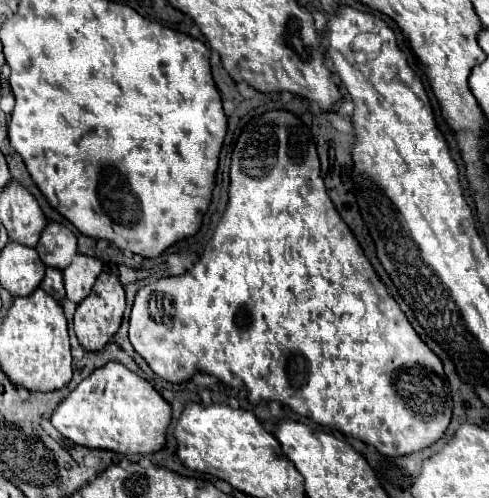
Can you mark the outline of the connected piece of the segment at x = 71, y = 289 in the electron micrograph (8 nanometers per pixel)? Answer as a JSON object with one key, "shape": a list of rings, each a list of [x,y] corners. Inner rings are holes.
{"shape":[[[77,254],[71,262],[71,266],[63,272],[67,298],[71,302],[79,304],[91,292],[91,286],[95,284],[97,276],[101,274],[101,268],[103,268],[101,260]]]}

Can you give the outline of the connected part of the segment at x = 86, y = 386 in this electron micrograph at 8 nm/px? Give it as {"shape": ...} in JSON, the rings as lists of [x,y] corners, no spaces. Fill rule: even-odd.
{"shape":[[[109,362],[87,376],[53,412],[53,426],[75,444],[119,454],[153,454],[165,448],[171,406],[141,376],[119,362]]]}

